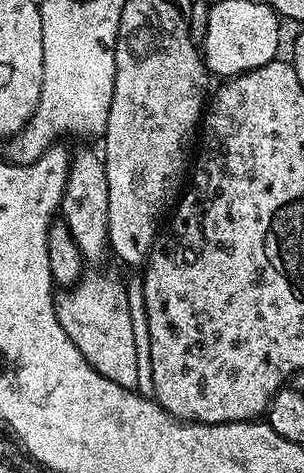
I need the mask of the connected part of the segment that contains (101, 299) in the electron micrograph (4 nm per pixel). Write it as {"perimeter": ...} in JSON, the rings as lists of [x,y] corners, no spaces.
{"perimeter":[[[104,274],[81,277],[75,283],[68,302],[59,303],[58,319],[68,339],[93,369],[114,384],[132,388],[139,380],[136,358],[136,330],[132,327],[132,310],[127,301],[120,302],[116,286]]]}

